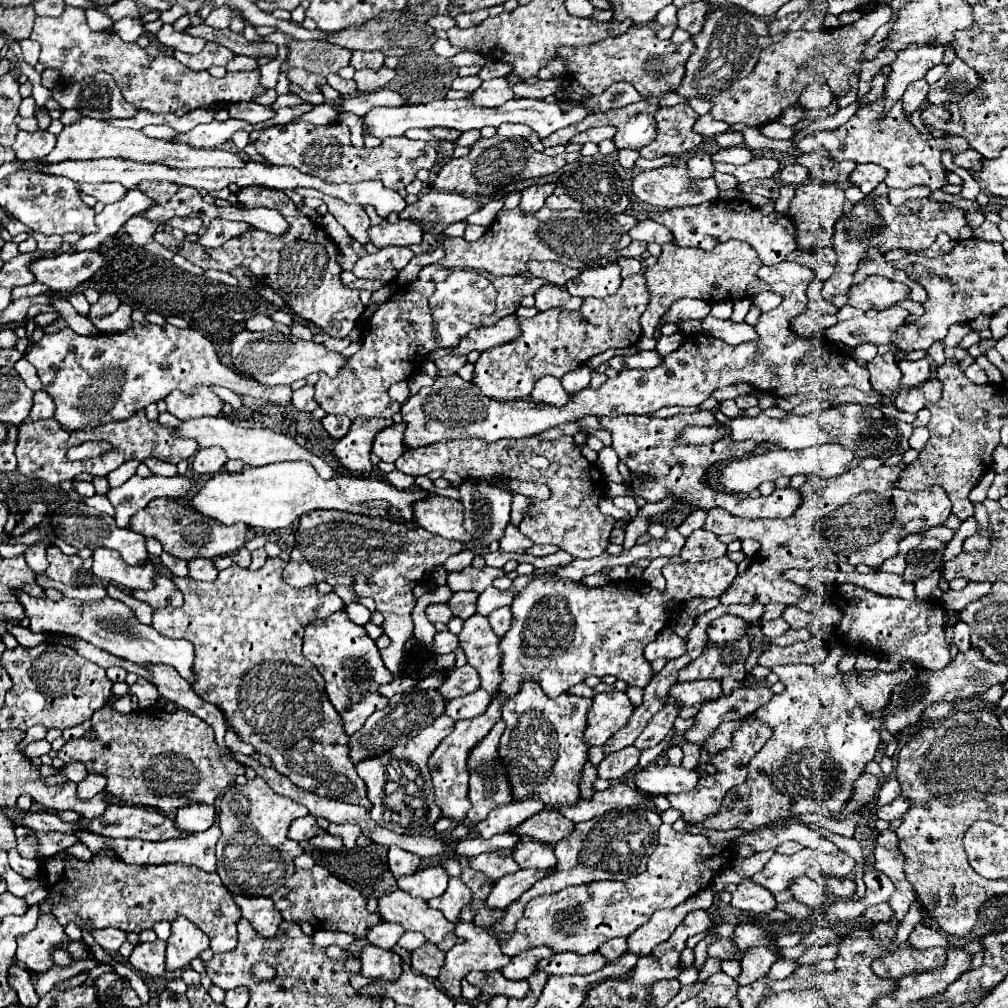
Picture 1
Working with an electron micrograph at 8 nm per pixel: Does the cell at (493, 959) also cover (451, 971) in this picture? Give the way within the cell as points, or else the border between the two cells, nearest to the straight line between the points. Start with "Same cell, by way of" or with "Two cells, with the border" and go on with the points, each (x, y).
Same cell, by way of (469, 956)

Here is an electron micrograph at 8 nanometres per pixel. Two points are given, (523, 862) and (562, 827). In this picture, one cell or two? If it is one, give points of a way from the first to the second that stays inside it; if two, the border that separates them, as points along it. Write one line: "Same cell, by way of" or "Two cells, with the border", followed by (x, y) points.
Two cells, with the border (521, 837), (525, 835), (530, 835), (533, 836), (535, 839), (541, 840), (542, 842), (552, 843), (555, 845)

